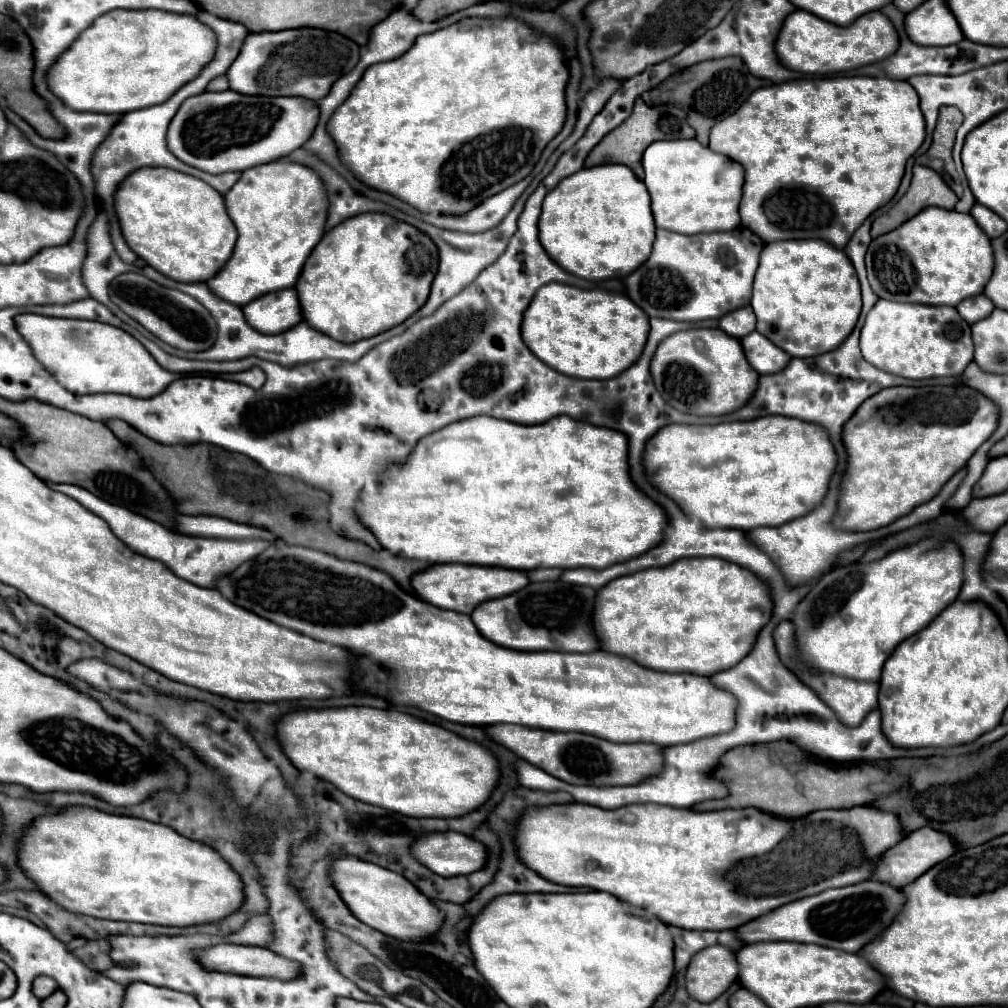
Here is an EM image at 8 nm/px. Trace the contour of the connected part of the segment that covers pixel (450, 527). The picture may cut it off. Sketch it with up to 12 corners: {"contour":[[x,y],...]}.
{"contour":[[480,415],[362,495],[428,563],[602,569],[662,543],[628,437]]}

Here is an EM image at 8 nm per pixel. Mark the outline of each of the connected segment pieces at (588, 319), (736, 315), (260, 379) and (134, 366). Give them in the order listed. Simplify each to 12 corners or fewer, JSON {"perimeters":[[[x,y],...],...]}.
{"perimeters":[[[540,287],[522,321],[554,371],[610,379],[648,315],[626,293]],[[750,305],[720,317],[720,329],[736,339],[756,327]],[[260,367],[226,375],[226,379],[260,389],[266,373]],[[18,315],[72,393],[150,397],[180,375],[130,333]]]}

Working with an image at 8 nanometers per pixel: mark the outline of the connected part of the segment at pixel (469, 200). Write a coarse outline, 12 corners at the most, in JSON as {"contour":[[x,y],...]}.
{"contour":[[460,19],[330,119],[346,167],[460,215],[566,121],[560,45]]}

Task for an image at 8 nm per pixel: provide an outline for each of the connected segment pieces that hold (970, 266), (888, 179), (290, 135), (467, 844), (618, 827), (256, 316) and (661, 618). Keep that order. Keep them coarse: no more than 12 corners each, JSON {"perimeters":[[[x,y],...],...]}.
{"perimeters":[[[928,207],[870,241],[880,299],[956,307],[984,291],[988,235]],[[886,77],[762,87],[710,133],[762,241],[844,249],[924,141]],[[236,91],[188,97],[168,147],[208,173],[302,147],[316,101]],[[422,835],[414,857],[442,877],[470,875],[488,861],[474,837]],[[872,805],[526,811],[554,883],[738,929],[868,879]],[[296,289],[266,293],[244,307],[260,333],[304,321]],[[690,557],[602,587],[602,649],[710,677],[752,651],[768,583]]]}

